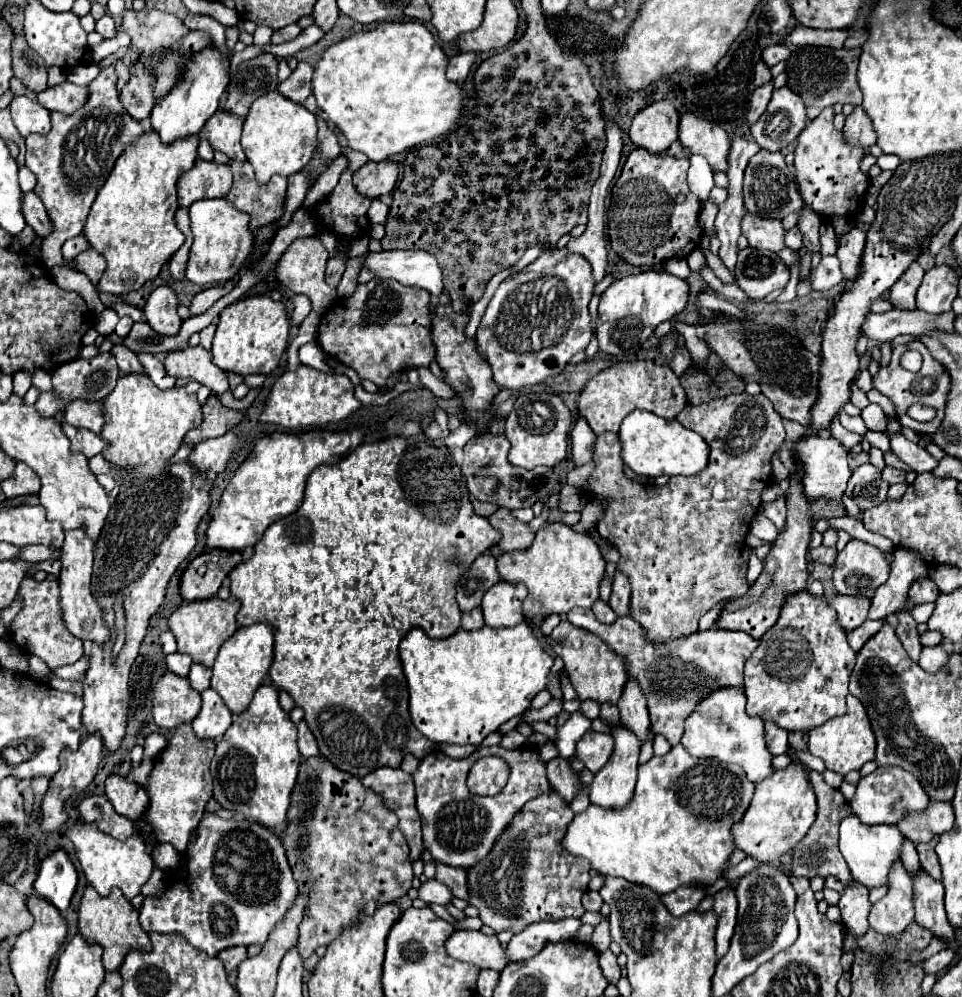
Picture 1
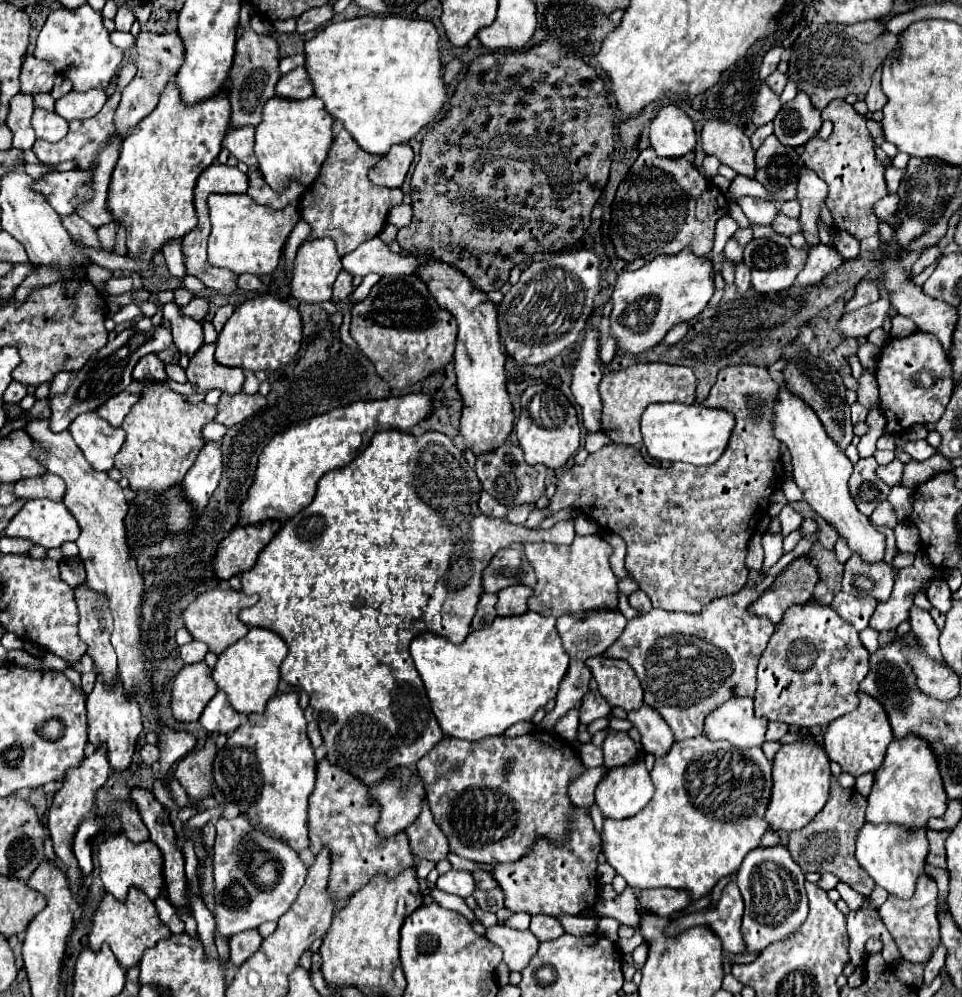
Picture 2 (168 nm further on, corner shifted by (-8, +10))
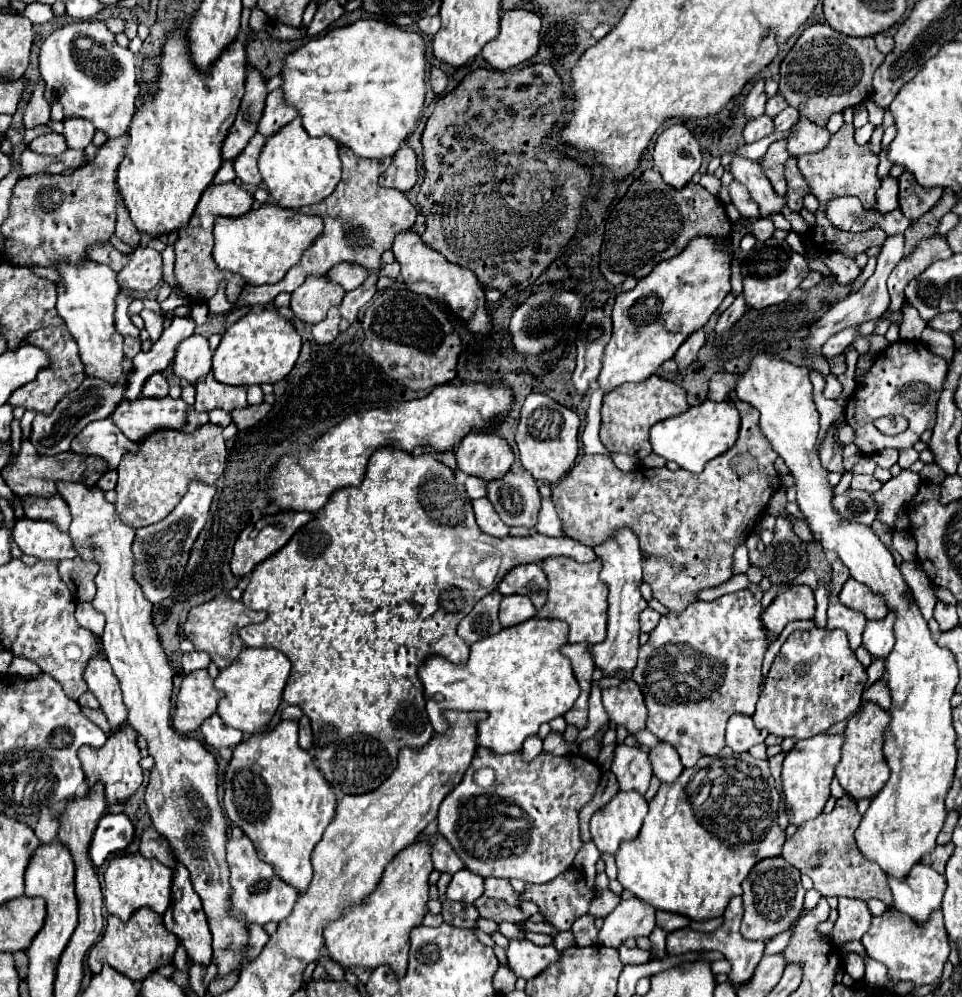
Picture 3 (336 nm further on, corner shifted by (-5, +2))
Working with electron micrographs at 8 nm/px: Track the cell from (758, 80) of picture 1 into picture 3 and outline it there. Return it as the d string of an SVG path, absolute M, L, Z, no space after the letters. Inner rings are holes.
M776 94L774 98L770 98L770 100L766 102L766 116L776 118L776 116L778 116L778 112L782 112L786 106L788 106L788 104L784 102L784 98L782 98L780 94Z

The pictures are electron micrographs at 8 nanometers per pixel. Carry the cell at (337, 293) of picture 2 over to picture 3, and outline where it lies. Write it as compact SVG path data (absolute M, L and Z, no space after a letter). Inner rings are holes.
M332 308L326 316L326 320L322 320L320 324L312 326L312 336L314 336L314 342L318 346L326 346L326 344L332 344L340 330L338 330L338 324L340 324L340 310L338 308Z

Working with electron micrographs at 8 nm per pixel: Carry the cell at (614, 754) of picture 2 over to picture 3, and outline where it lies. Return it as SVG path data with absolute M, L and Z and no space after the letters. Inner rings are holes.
M626 744L618 746L612 762L612 772L616 774L622 792L634 790L638 794L646 794L652 778L652 766L648 762L648 754L640 748Z

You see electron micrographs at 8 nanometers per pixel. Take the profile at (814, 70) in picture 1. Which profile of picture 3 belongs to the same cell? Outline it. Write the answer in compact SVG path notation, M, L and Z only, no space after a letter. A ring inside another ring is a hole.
M814 24L802 32L780 66L780 94L802 116L818 126L826 126L834 112L854 108L872 94L872 76L884 62L874 38L852 38L836 32L828 24Z

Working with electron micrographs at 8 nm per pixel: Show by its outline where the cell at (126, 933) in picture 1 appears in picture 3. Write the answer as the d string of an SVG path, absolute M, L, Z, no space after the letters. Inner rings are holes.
M140 908L138 912L134 912L134 916L128 922L122 922L116 916L108 916L108 924L102 940L94 944L88 954L88 966L96 974L104 964L110 964L114 970L122 972L132 980L144 980L160 966L170 964L176 948L178 948L178 938L164 928L162 916L152 912L150 908Z

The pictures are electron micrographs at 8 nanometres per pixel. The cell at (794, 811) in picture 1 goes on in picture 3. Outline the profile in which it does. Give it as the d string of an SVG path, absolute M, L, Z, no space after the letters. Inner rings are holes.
M818 734L808 740L800 740L794 744L794 748L784 758L782 768L782 784L786 794L786 808L788 808L788 820L796 826L800 826L806 820L816 818L822 814L822 808L826 800L830 798L830 782L834 778L834 766L840 762L844 744L844 734Z

